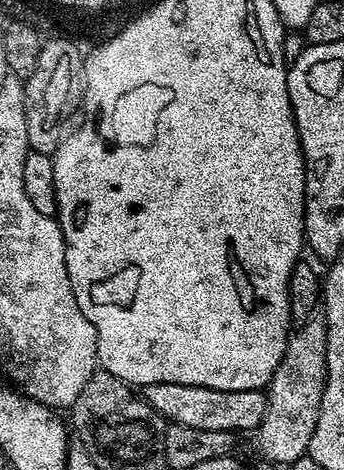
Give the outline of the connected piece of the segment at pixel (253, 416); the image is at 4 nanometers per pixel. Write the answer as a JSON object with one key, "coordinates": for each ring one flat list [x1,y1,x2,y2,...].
{"coordinates":[[176,382,145,385,144,399,163,421,196,430,224,430,235,434,257,430,268,403,267,395,260,390,216,390]]}

